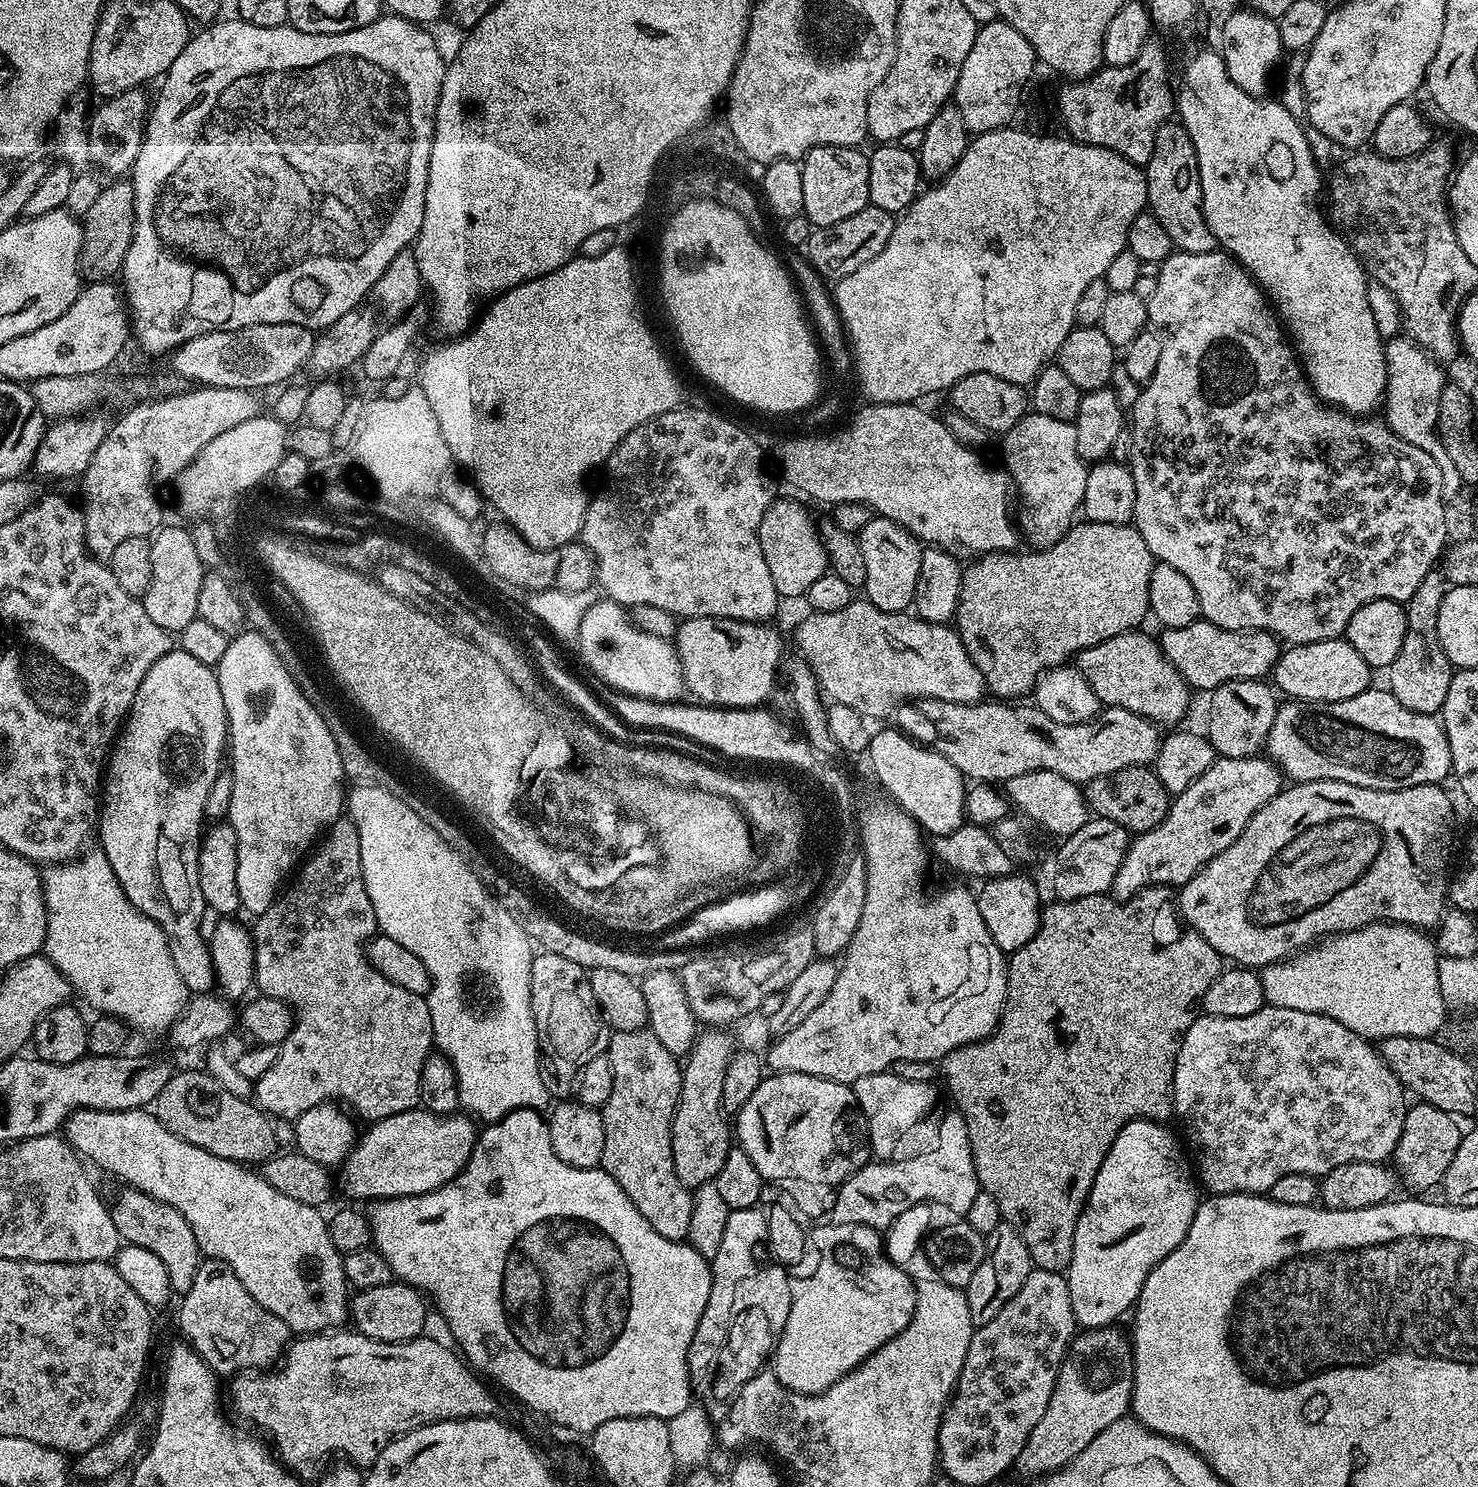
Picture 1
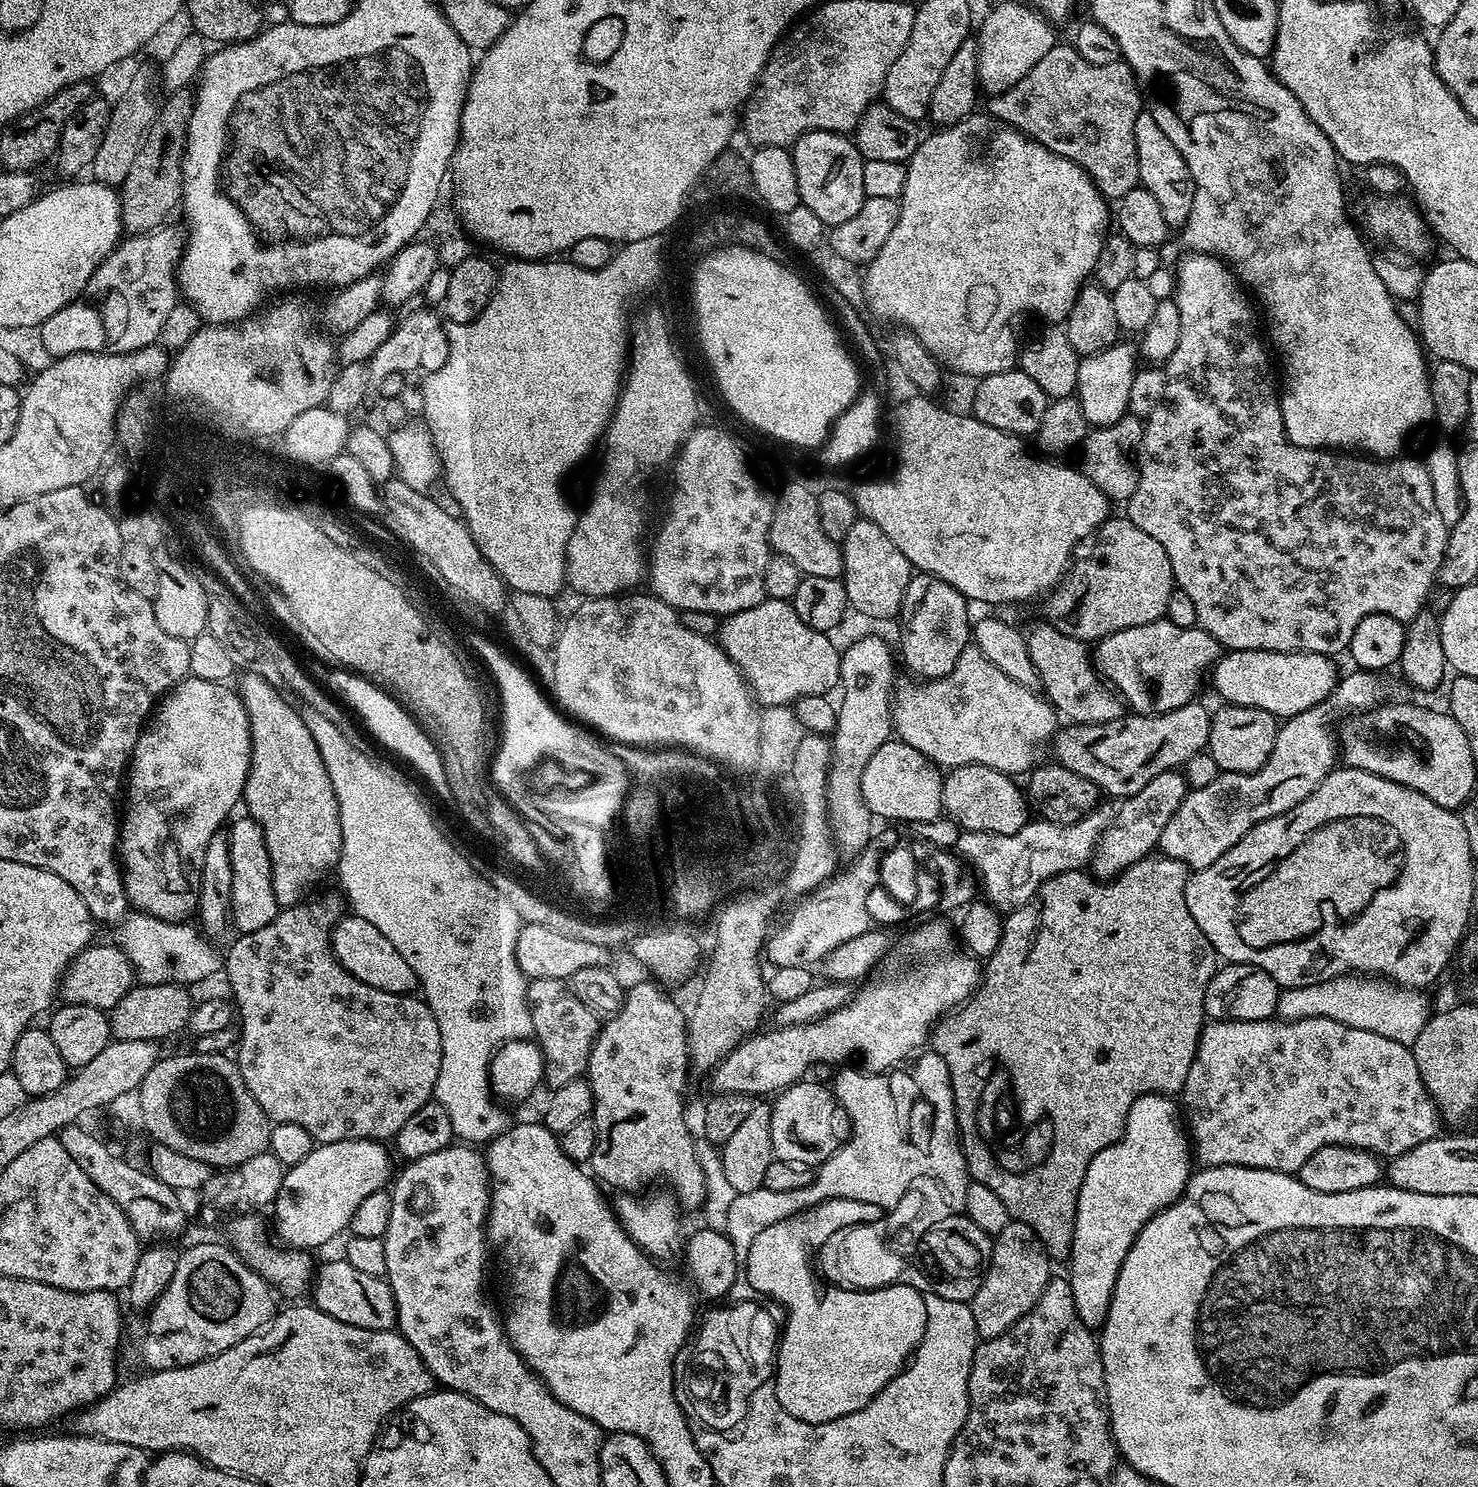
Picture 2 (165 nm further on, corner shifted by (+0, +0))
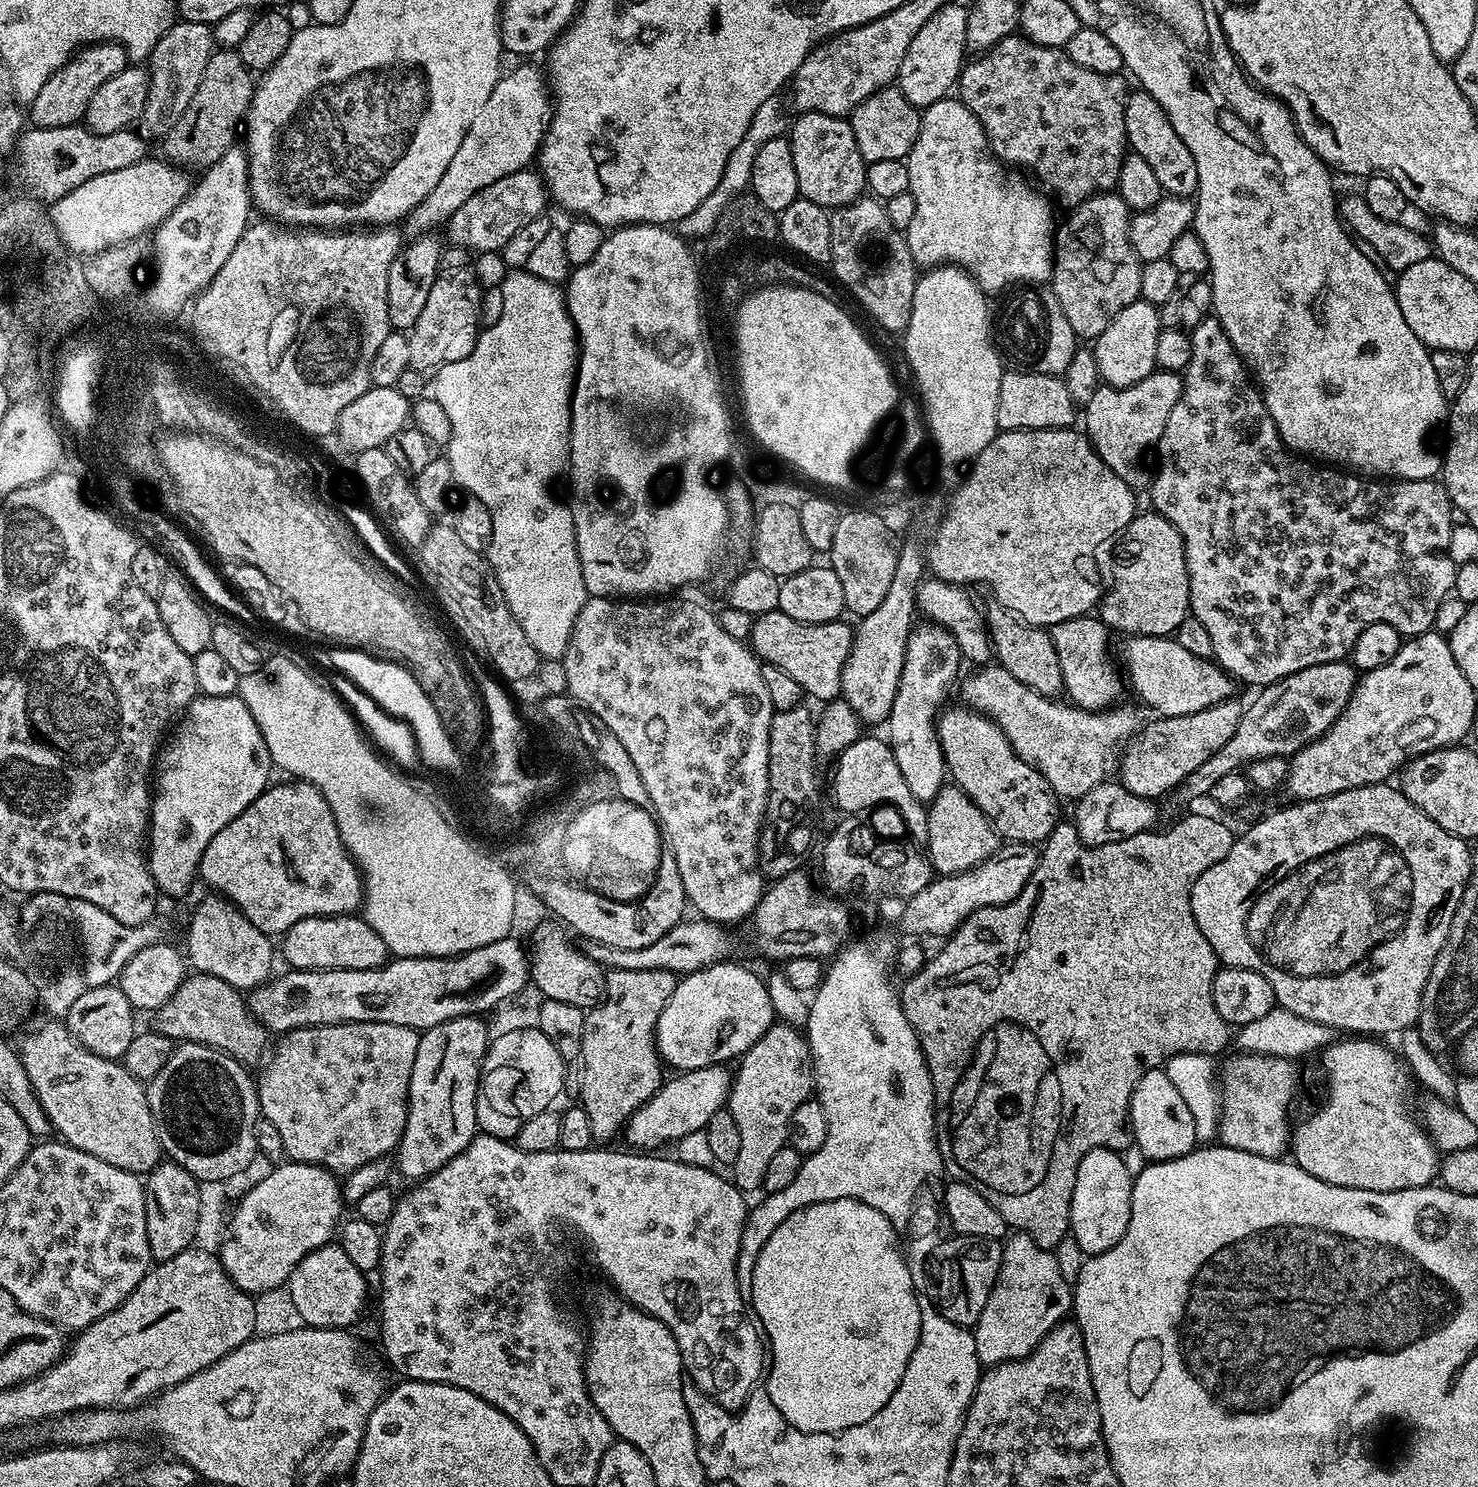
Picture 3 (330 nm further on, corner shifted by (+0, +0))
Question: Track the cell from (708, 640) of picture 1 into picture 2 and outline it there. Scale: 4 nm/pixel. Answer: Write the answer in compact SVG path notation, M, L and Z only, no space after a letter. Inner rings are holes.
M765 598L758 606L750 606L750 610L742 610L735 612L732 616L723 617L720 621L720 631L718 633L718 643L720 648L734 662L734 666L740 673L744 675L744 680L749 688L752 689L753 697L757 705L764 708L778 707L780 705L795 705L798 698L803 696L828 696L831 693L831 688L835 689L840 683L840 658L842 655L841 649L836 649L836 644L832 641L833 637L827 632L819 632L810 626L806 626L806 622L802 622L802 618L798 618L798 614L794 610L791 602L786 600L770 600Z

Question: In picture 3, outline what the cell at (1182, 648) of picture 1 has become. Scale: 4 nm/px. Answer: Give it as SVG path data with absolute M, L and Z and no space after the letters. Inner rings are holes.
M1089 614L1054 624L1050 631L1054 650L1058 650L1058 666L1062 666L1067 699L1087 712L1103 712L1113 707L1121 699L1122 676L1118 668L1116 673L1116 668L1108 657L1108 625L1100 621L1099 615Z

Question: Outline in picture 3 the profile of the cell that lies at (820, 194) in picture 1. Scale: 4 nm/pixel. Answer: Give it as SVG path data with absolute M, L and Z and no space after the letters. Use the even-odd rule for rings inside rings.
M800 112L790 128L790 143L794 154L794 174L798 174L798 190L803 199L818 206L835 210L861 199L866 188L866 165L854 142L854 130L843 116L831 116L821 112Z

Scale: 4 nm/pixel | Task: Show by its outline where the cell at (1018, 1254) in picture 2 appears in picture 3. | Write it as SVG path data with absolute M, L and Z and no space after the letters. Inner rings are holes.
M1013 1231L1003 1241L1002 1262L998 1270L998 1278L990 1290L990 1298L986 1298L986 1306L982 1306L982 1314L974 1326L976 1349L981 1365L991 1366L1004 1364L1008 1360L1017 1360L1023 1356L1029 1356L1046 1338L1046 1334L1065 1319L1064 1316L1073 1311L1074 1288L1064 1277L1060 1264L1056 1261L1055 1251L1038 1246L1034 1238L1030 1238L1025 1232Z

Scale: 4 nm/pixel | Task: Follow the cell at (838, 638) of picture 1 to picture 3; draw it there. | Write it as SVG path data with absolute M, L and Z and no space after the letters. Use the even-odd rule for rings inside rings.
M995 662L973 672L976 673L964 684L963 703L989 716L1006 734L1017 757L1038 770L1057 796L1069 796L1069 801L1075 802L1094 790L1094 786L1105 783L1111 777L1108 775L1117 771L1122 745L1141 731L1142 719L1128 704L1121 703L1103 712L1087 712L1071 702L1056 704L1060 702L1053 697L1022 686L1014 674Z

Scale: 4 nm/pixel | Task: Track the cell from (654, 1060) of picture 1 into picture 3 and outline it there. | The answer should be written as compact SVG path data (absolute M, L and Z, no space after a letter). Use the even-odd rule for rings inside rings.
M611 969L606 976L604 1002L585 1015L580 1051L582 1075L578 1095L579 1103L586 1110L586 1114L590 1114L593 1141L612 1142L608 1140L614 1139L616 1131L619 1128L621 1131L636 1110L660 1089L662 1061L660 1053L656 1050L656 1027L670 994L674 994L677 979L676 973L666 969Z

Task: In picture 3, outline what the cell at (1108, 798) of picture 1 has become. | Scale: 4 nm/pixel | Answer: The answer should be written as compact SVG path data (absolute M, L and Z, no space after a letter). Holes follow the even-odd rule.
M959 706L960 708L945 707L936 722L936 733L942 746L946 772L954 779L955 787L961 788L974 803L986 814L992 823L992 829L1005 841L1014 844L1039 845L1047 840L1056 824L1061 823L1060 804L1061 797L1055 790L1034 770L1027 762L1017 757L1015 750L1010 746L1006 734L989 716L984 716L974 708Z

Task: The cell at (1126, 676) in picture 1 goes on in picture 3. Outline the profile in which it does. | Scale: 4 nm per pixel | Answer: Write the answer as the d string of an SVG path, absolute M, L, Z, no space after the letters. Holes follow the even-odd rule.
M989 604L989 608L986 608L986 623L988 636L992 640L995 663L1014 674L1014 678L1018 678L1022 686L1030 686L1030 690L1043 696L1059 697L1064 692L1064 682L1062 666L1058 666L1058 650L1054 650L1051 631L1038 628L1035 624L1027 624L1001 604Z

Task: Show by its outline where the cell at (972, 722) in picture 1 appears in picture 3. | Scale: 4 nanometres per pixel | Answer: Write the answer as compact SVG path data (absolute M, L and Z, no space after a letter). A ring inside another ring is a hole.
M1229 698L1198 714L1165 716L1153 719L1153 724L1145 723L1142 731L1133 736L1123 749L1122 759L1118 764L1119 783L1142 798L1159 801L1159 796L1166 795L1171 788L1179 789L1184 779L1194 774L1194 770L1198 770L1198 766L1202 766L1206 758L1218 754L1218 750L1222 750L1222 746L1226 746L1226 742L1234 738L1241 711L1242 704L1236 698Z

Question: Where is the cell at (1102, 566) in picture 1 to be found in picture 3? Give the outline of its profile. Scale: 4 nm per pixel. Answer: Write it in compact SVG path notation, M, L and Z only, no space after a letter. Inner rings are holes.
M1154 510L1147 511L1133 516L1124 529L1123 539L1128 539L1128 564L1117 570L1112 580L1112 589L1103 593L1098 605L1100 621L1107 624L1113 633L1124 632L1125 637L1172 636L1179 624L1190 616L1190 578L1182 534Z

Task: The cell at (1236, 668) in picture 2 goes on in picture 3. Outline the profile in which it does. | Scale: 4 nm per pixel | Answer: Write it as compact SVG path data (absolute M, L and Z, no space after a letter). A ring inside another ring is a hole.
M1130 636L1123 641L1124 668L1126 684L1136 691L1136 696L1148 708L1156 711L1157 717L1189 716L1198 714L1215 704L1221 704L1233 695L1234 681L1219 664L1211 659L1204 659L1195 654L1190 654L1185 647L1180 646L1172 636Z

